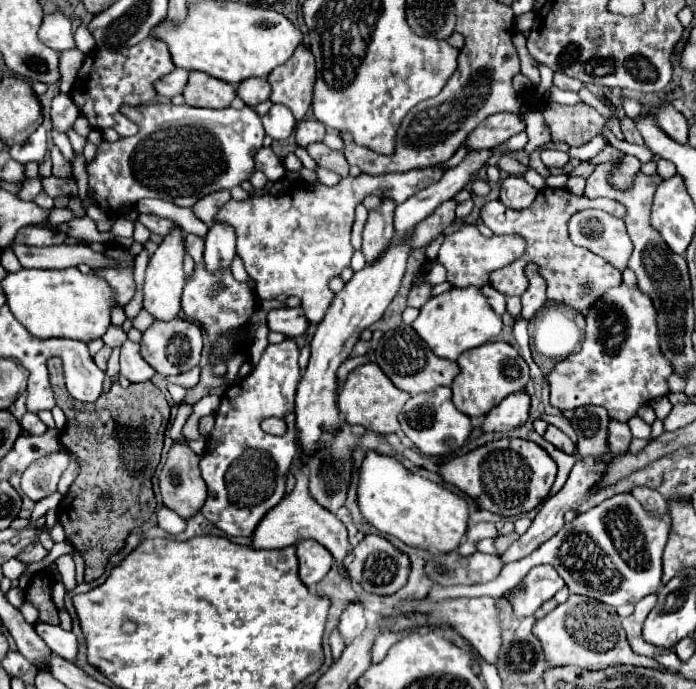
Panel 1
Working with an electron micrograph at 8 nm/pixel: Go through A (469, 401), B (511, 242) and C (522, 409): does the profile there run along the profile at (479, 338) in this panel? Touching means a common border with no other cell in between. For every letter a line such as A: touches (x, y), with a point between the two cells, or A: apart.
A: touches (474, 347)
B: touches (466, 286)
C: apart

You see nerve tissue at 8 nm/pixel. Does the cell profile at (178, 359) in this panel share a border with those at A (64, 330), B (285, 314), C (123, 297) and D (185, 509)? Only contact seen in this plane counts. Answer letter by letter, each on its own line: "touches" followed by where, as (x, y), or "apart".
A: apart
B: apart
C: apart
D: apart

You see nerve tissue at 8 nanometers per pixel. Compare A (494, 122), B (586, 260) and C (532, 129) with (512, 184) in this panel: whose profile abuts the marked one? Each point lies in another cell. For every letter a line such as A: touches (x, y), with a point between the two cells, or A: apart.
A: apart
B: touches (518, 209)
C: apart

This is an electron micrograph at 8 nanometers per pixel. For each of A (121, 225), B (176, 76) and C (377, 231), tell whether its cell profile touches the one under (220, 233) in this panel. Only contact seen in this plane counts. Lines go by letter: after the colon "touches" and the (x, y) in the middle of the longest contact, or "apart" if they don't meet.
A: apart
B: apart
C: apart

